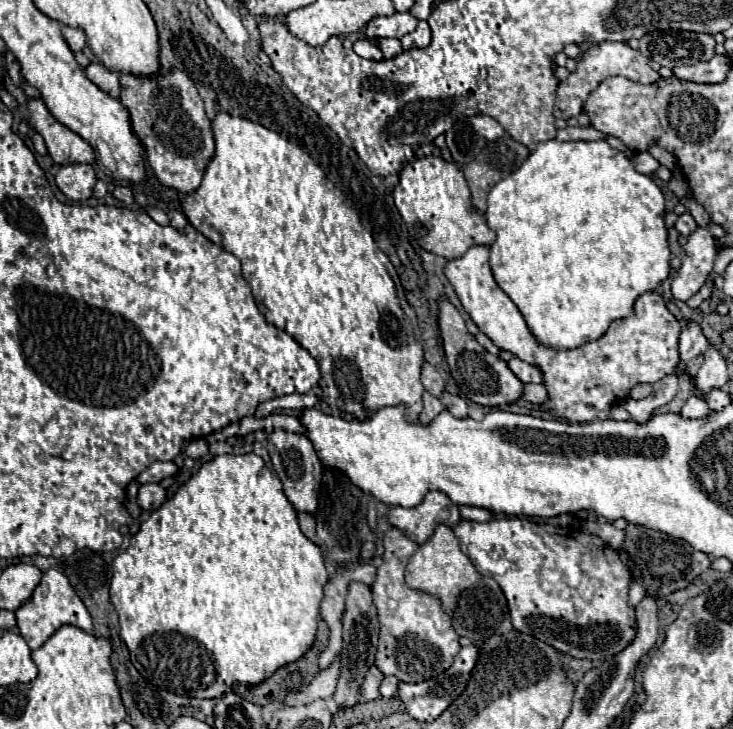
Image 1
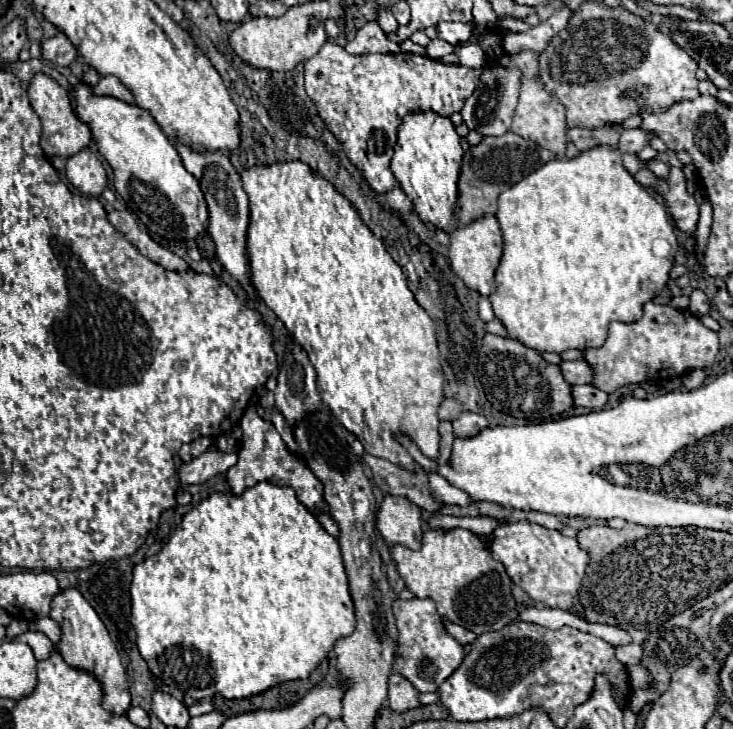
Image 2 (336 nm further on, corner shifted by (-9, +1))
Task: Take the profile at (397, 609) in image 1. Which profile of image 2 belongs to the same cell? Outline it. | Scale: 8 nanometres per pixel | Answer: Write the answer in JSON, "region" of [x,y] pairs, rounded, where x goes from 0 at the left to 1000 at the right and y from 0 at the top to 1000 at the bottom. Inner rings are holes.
{"region":[[[539,824],[536,844],[542,849],[542,879],[544,893],[539,898],[536,918],[553,926],[574,951],[588,951],[602,942],[602,937],[629,912],[634,893],[632,888],[607,866],[602,846],[591,824]]]}

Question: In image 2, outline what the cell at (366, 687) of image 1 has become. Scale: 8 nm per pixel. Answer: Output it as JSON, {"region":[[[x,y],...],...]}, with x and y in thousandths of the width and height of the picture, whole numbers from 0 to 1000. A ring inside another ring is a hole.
{"region":[[[533,923],[531,929],[531,962],[533,962],[533,973],[536,975],[558,975],[558,973],[566,973],[572,970],[572,948],[544,923]]]}

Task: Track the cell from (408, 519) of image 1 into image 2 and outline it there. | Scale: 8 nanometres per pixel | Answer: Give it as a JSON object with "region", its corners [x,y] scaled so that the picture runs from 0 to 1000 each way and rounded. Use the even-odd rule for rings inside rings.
{"region":[[[525,679],[514,701],[514,728],[528,748],[550,748],[566,756],[574,750],[577,734],[574,695],[553,682]]]}

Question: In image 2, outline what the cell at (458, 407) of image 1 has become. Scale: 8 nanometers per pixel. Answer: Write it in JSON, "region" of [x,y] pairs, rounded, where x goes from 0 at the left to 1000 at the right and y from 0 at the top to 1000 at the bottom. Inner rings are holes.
{"region":[[[634,564],[626,575],[621,575],[618,578],[618,588],[621,588],[621,597],[623,599],[632,599],[632,602],[637,602],[637,599],[648,599],[656,588],[662,588],[667,580],[664,580],[664,575],[659,572],[659,569],[653,569],[653,567],[640,567],[640,564]]]}

